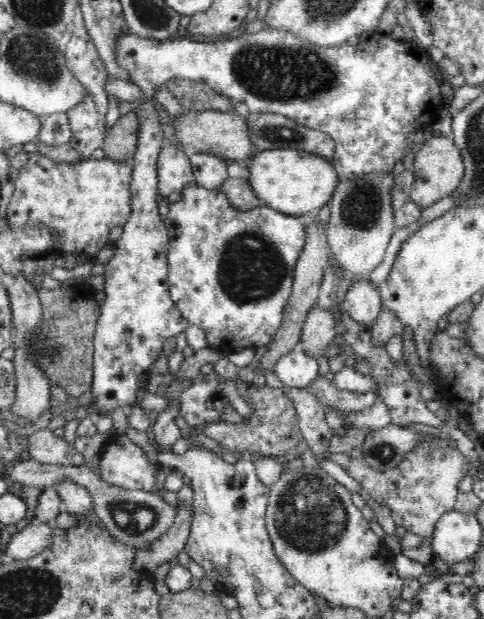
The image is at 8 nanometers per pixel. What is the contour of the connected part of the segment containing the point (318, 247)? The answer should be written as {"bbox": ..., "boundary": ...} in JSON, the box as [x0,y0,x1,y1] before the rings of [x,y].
{"bbox":[261,218,328,372],"boundary":[[[318,218],[315,221],[305,223],[305,246],[301,257],[296,262],[293,269],[293,285],[291,297],[284,307],[281,327],[277,333],[273,335],[274,340],[270,342],[270,349],[261,359],[261,369],[263,371],[273,372],[275,361],[289,353],[291,349],[299,346],[301,331],[305,323],[308,313],[314,308],[317,301],[318,293],[323,281],[324,271],[328,268],[328,239],[326,226],[323,225]]]}

